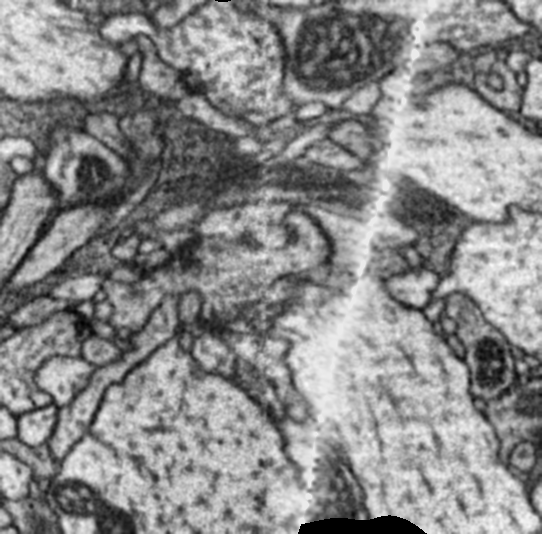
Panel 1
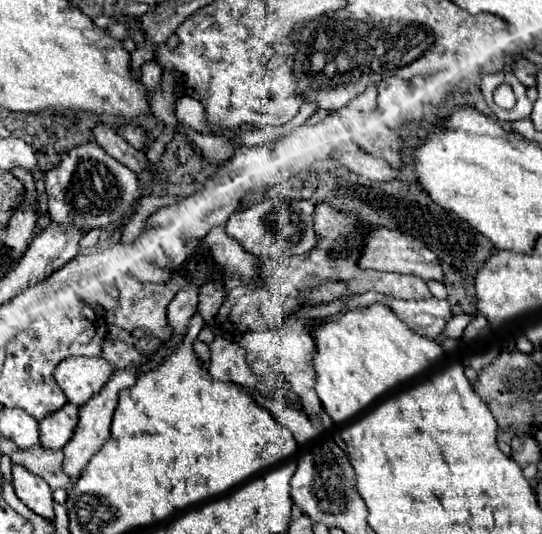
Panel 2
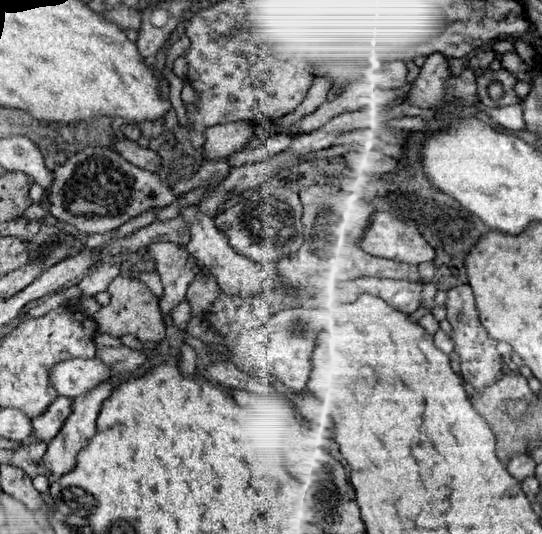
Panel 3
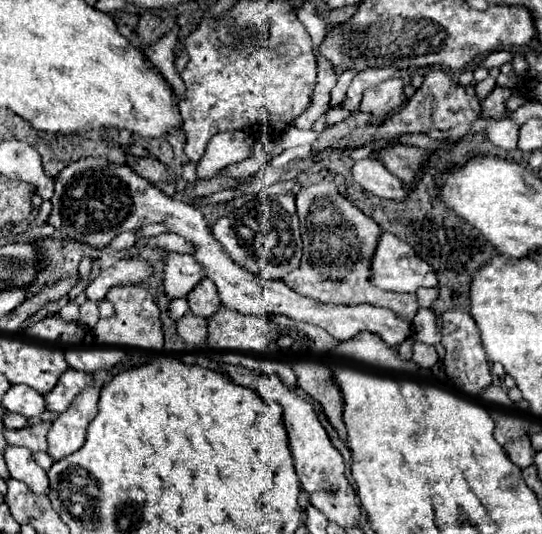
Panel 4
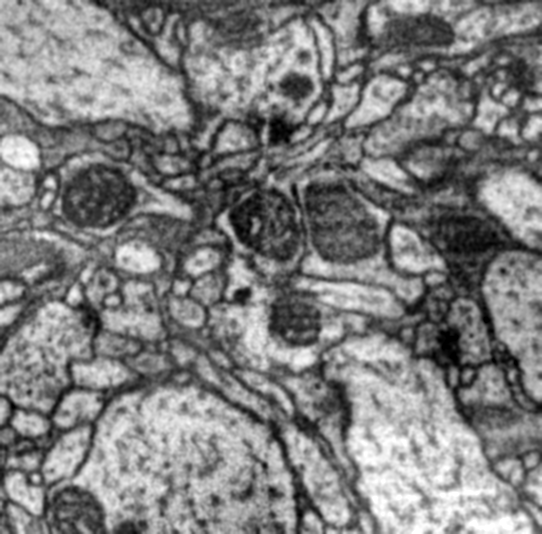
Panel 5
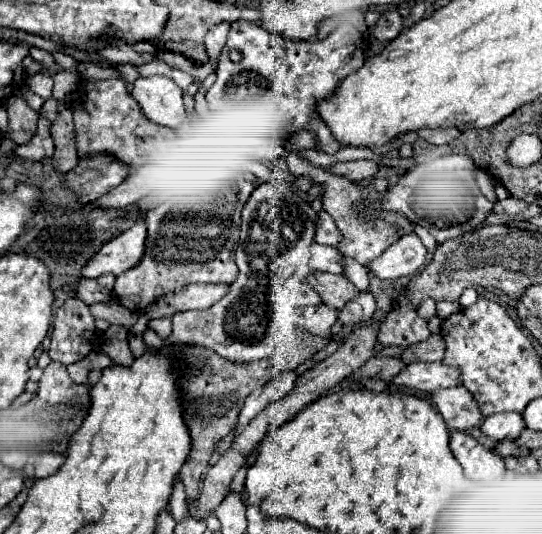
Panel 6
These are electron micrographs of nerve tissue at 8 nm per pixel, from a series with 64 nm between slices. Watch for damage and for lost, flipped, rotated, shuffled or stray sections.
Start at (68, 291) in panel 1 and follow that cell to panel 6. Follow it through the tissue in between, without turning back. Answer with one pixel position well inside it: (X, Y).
(407, 255)

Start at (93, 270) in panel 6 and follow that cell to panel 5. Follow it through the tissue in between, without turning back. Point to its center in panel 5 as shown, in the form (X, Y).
(410, 254)

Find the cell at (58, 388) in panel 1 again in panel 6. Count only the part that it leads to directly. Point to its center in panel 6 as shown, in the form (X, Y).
(428, 377)

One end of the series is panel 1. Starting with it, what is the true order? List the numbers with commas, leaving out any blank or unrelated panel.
1, 2, 3, 4, 5, 6

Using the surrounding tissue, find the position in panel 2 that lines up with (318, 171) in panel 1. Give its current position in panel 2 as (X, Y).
(334, 173)

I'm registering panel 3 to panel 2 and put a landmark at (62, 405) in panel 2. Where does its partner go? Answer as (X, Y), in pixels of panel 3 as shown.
(48, 402)

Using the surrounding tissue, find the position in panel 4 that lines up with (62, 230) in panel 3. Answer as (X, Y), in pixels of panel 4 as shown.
(60, 238)

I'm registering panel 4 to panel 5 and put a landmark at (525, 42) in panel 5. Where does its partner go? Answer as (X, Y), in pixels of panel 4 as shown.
(524, 49)

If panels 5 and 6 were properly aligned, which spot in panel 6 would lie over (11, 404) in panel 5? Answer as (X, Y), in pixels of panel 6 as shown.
(530, 404)

